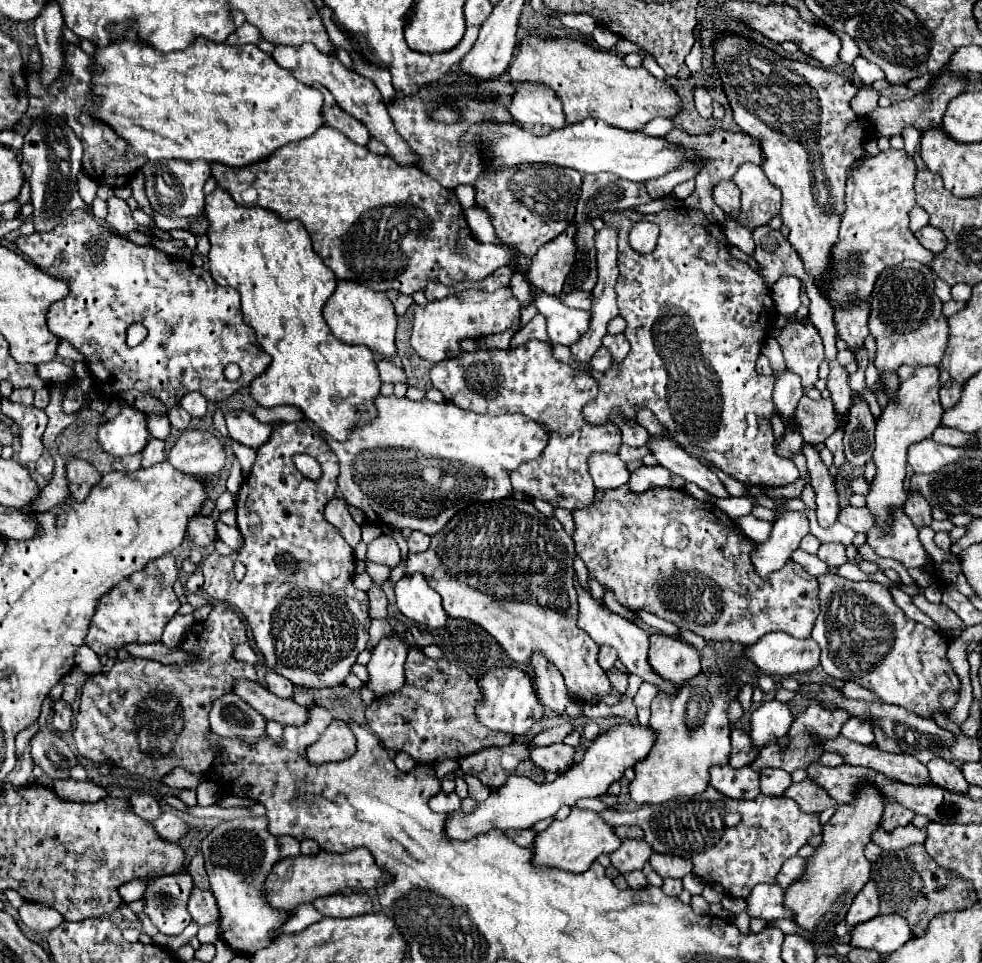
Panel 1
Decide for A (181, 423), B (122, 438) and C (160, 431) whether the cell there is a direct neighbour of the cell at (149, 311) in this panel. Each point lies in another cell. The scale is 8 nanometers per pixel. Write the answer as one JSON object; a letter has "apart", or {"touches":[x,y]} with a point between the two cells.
{"A":{"touches":[171,407]},"B":{"touches":[136,408]},"C":{"touches":[156,413]}}

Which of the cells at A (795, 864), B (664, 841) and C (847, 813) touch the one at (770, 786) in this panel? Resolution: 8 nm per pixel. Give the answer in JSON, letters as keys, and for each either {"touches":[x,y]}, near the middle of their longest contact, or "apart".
{"A":"apart","B":{"touches":[771,795]},"C":"apart"}

